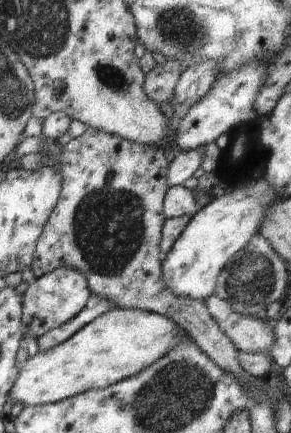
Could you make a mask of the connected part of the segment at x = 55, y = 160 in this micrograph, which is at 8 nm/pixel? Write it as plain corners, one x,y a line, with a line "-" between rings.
87,127
81,136
73,138
69,144
61,148
62,153
58,155
49,151
40,152
23,155
19,160
21,169
25,171
35,172
45,166
51,166
55,172
61,174
59,201
35,244
35,254
30,265
35,279
63,266
75,268
87,280
91,294
107,298
115,309
145,310
173,320
219,368
229,374
235,374
235,378
245,386
245,390
251,392
255,388
253,378
239,366
237,362
239,351
221,332
217,322
209,316
203,301
179,298
161,280
162,255
159,244
166,220
163,215
163,202
169,188
167,172
170,166
164,150
157,146
143,146
137,142
129,142
119,136
90,127

